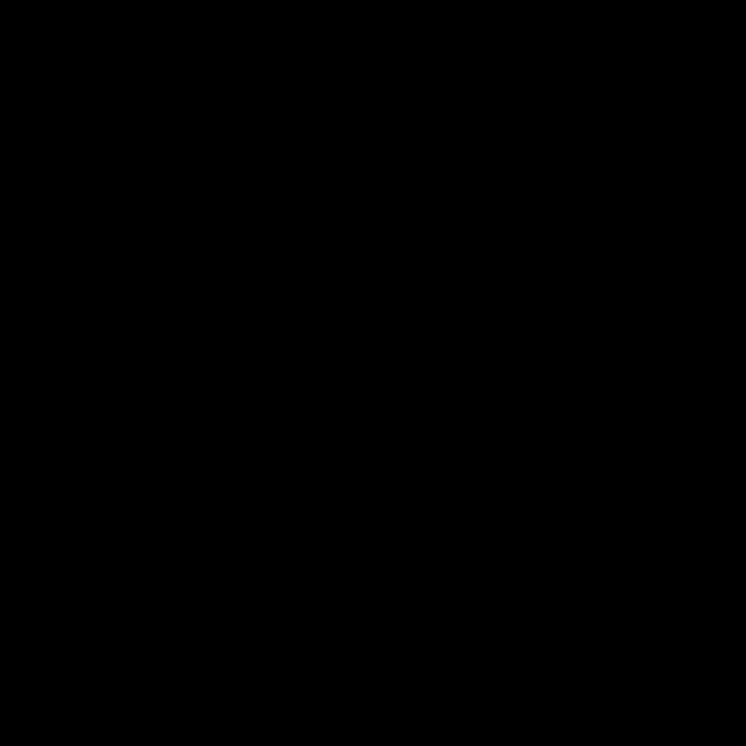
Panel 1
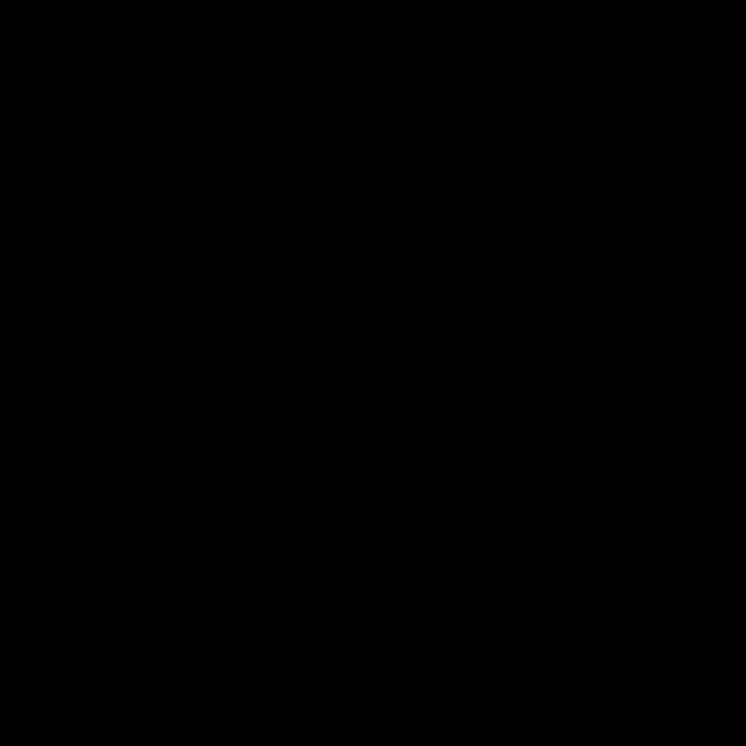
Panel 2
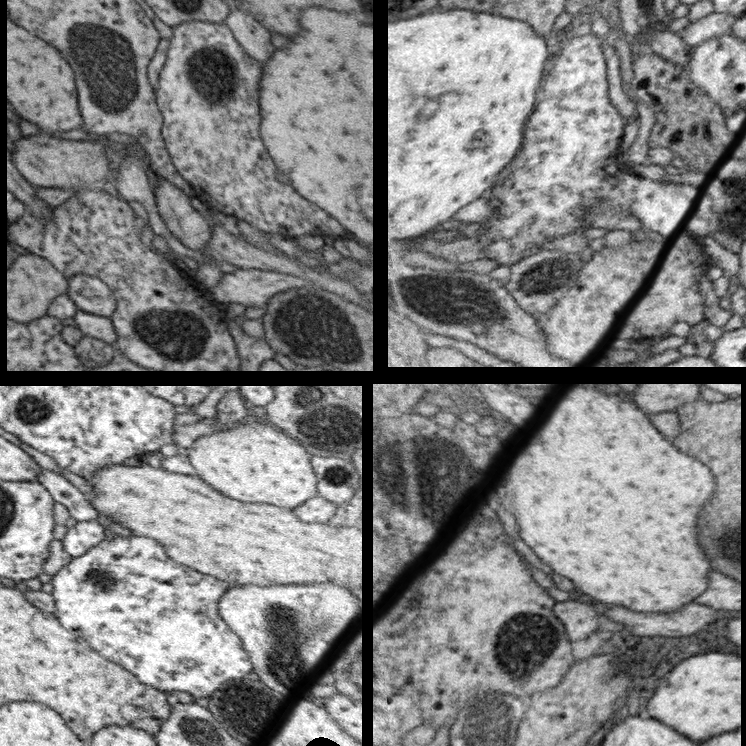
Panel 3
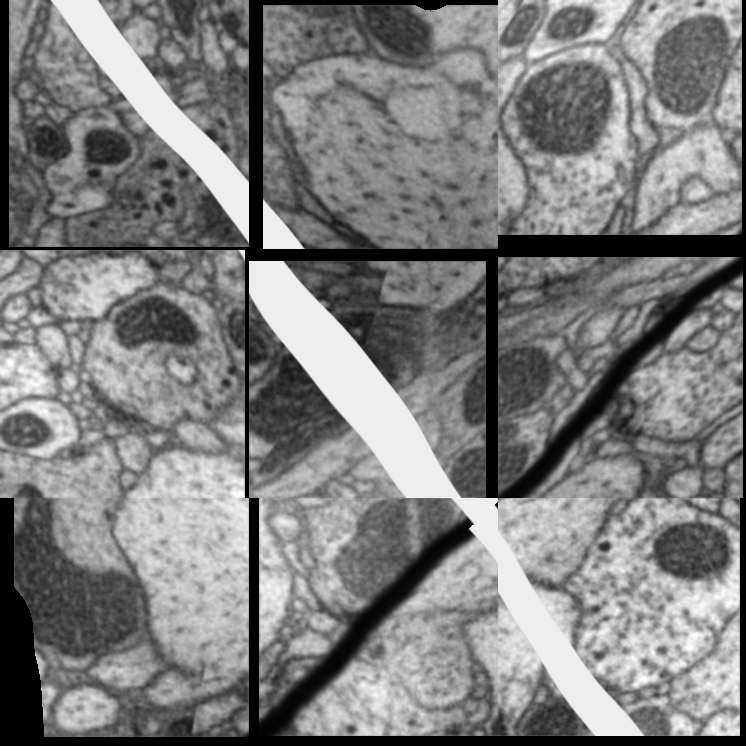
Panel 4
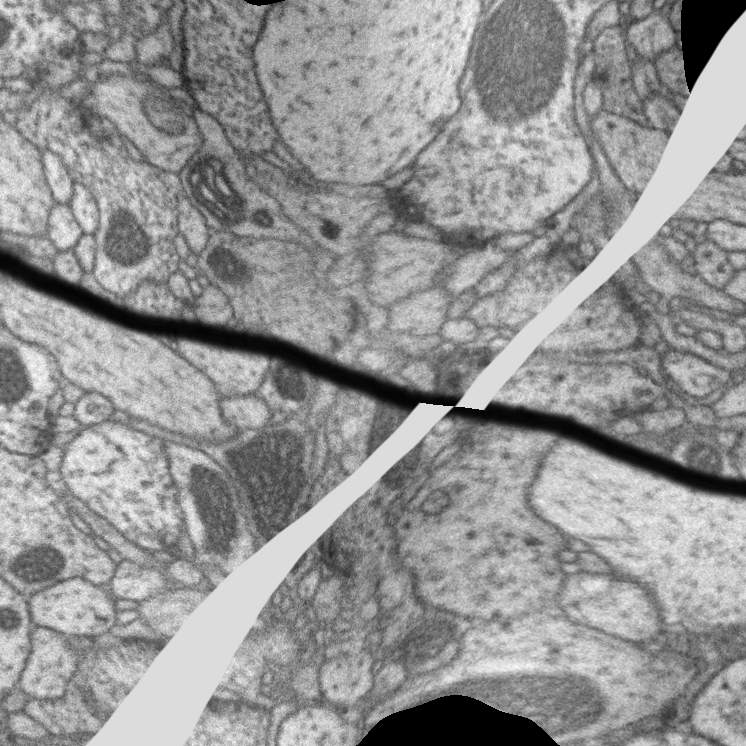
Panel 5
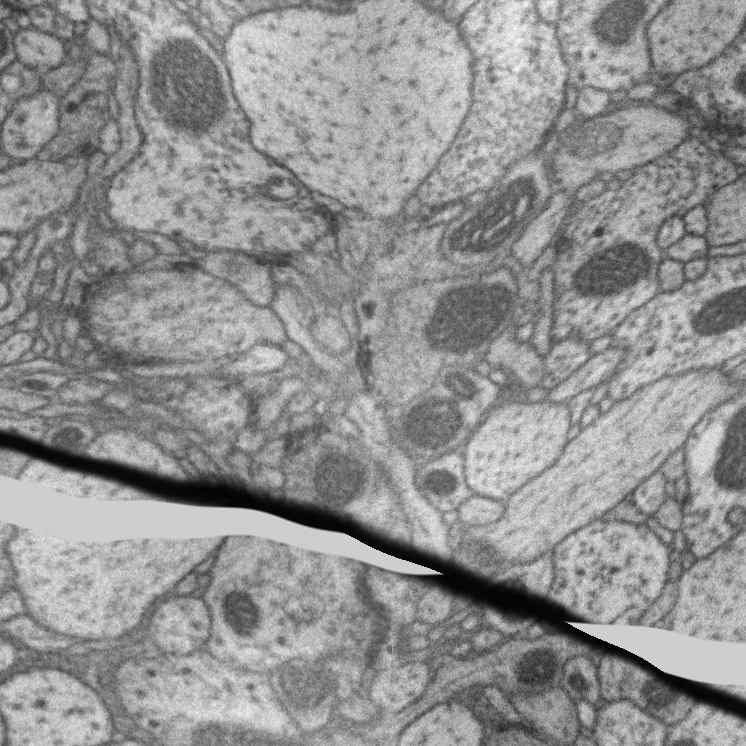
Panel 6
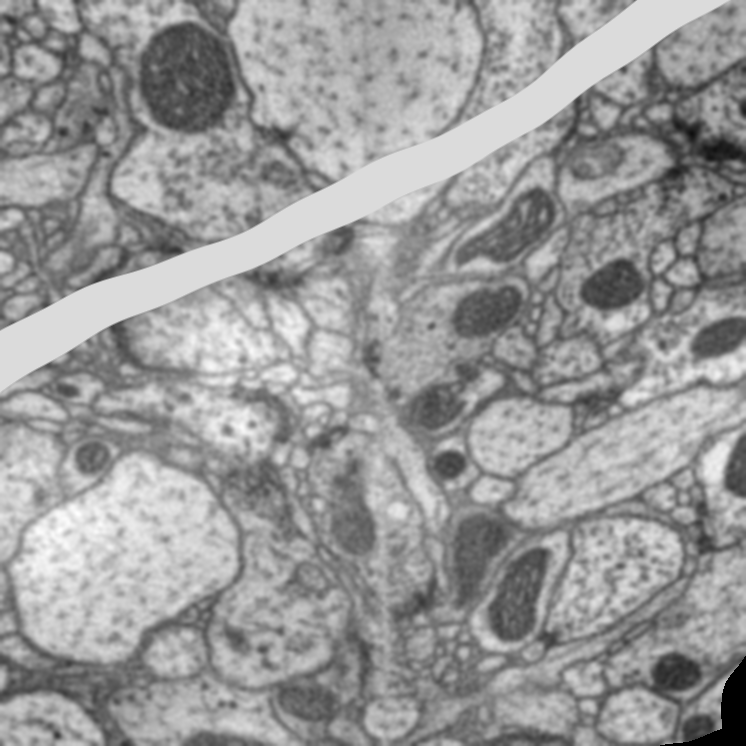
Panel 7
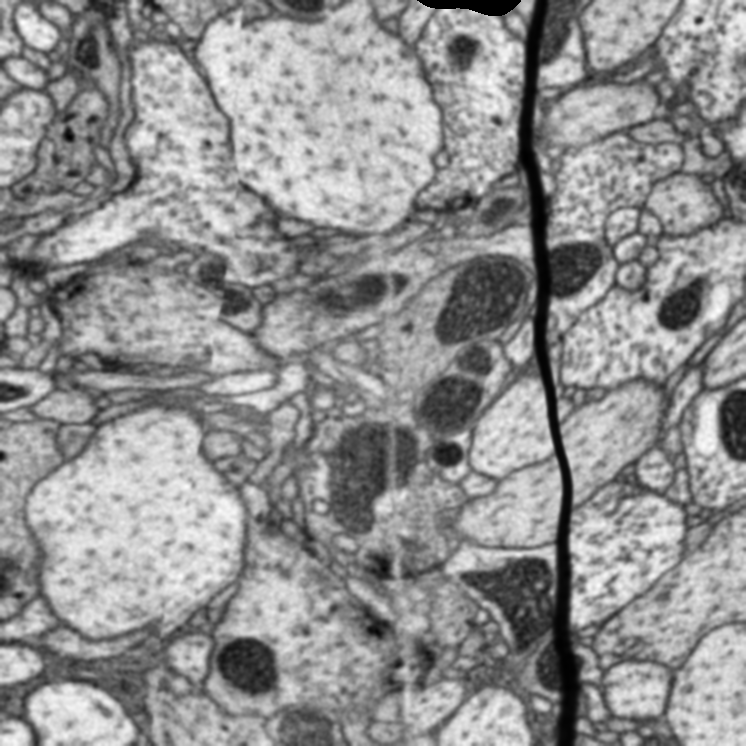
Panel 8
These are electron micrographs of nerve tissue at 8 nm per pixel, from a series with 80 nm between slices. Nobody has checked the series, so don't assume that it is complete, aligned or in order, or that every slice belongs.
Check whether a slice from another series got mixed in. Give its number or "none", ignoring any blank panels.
none

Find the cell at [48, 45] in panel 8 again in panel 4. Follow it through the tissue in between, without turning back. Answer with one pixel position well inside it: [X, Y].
[138, 37]

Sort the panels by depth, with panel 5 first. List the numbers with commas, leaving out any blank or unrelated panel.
5, 7, 6, 8, 3, 4

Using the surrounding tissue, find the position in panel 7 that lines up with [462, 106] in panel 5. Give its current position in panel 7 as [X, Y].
[254, 119]

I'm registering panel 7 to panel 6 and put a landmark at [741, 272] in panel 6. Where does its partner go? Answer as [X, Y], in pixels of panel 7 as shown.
[730, 301]

